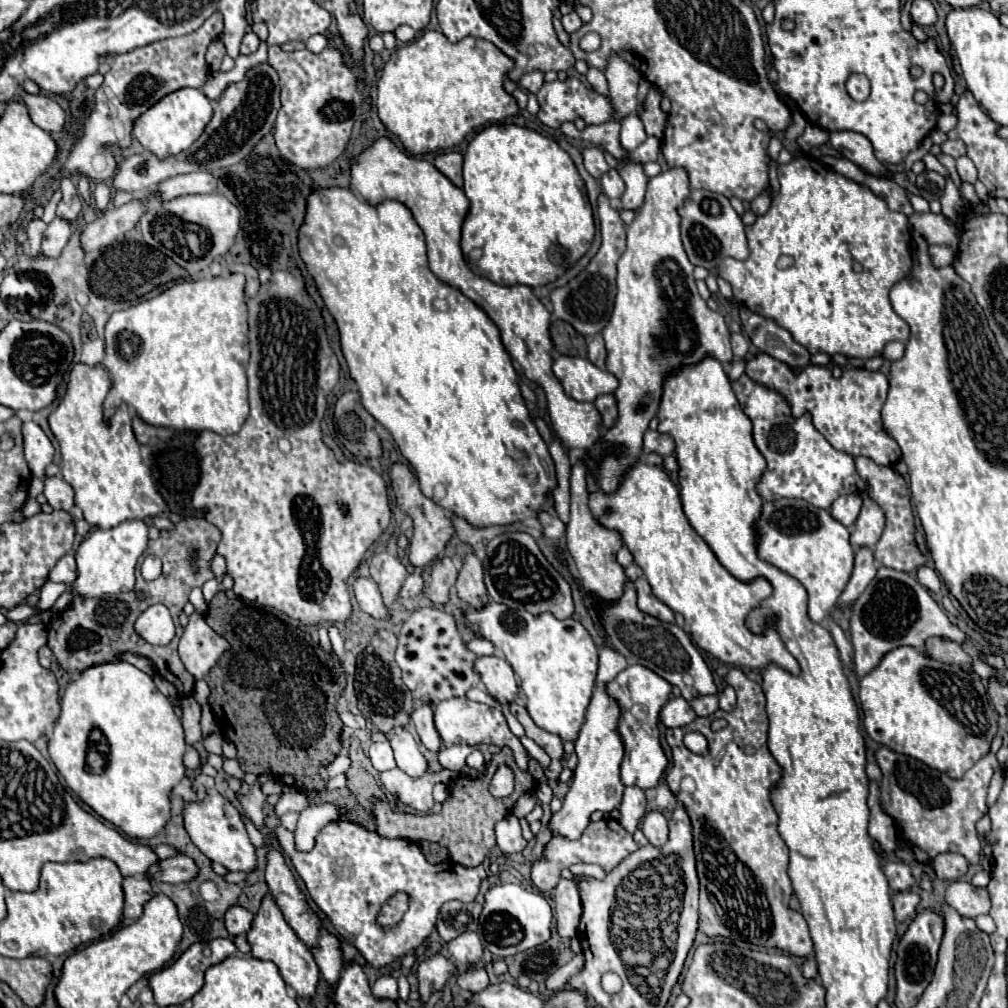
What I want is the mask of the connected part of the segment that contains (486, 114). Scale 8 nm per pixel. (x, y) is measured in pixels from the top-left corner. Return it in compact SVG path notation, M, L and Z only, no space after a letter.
M428 29L410 45L396 49L386 63L384 73L378 81L378 115L388 131L398 135L406 151L410 151L412 155L454 147L472 129L518 113L516 99L504 89L504 77L510 69L514 69L514 61L490 41L474 39L472 35L468 35L458 43L450 43L440 31Z

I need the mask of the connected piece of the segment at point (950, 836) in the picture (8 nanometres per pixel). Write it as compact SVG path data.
M882 747L876 753L876 761L886 775L886 787L882 787L882 811L890 815L902 829L902 837L926 851L930 857L940 853L958 853L964 855L970 865L980 861L980 839L974 829L976 821L988 811L986 793L992 779L992 773L998 767L994 755L982 757L972 769L968 769L960 779L948 777L918 759L896 753L888 747Z

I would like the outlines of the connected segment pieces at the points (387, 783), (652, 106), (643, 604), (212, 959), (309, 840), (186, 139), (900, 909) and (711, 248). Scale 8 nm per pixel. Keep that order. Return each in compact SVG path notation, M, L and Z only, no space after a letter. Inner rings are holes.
M398 767L380 773L380 779L384 787L396 795L400 801L410 805L412 809L426 813L432 805L432 789L436 783L450 783L450 779L456 779L458 773L450 769L440 769L440 771L426 771L422 777L410 777L408 773L400 771Z
M650 89L642 111L642 123L646 127L646 133L658 139L664 137L664 129L666 129L666 113L660 109L660 99L662 95L656 89Z
M644 577L634 581L634 585L636 585L636 591L638 591L638 607L640 607L640 611L644 611L644 613L648 613L652 617L658 617L658 619L662 619L666 623L674 623L674 611L652 595L652 587Z
M210 939L210 941L192 943L172 965L152 973L150 989L154 993L156 1005L158 1007L168 1007L168 1005L178 1005L178 1003L184 1003L186 999L190 999L196 991L200 991L200 987L204 983L204 971L210 965L220 963L222 959L232 955L234 951L236 951L236 947L234 947L234 943L230 939Z
M318 803L318 805L304 809L298 817L298 827L294 831L296 847L300 851L310 851L320 827L324 827L336 819L338 819L338 811L332 803Z
M182 87L178 91L168 93L158 103L154 103L146 113L136 117L132 135L142 143L142 147L164 157L168 153L180 153L188 149L200 137L210 119L212 119L210 99L200 89Z
M898 891L892 893L892 905L898 921L904 921L916 913L916 905L920 903L920 897L912 891Z
M692 189L688 199L684 201L684 207L680 209L680 217L682 217L680 223L682 243L692 265L702 265L710 273L714 273L720 261L726 257L734 257L734 259L748 257L744 223L724 195L704 191L704 189Z

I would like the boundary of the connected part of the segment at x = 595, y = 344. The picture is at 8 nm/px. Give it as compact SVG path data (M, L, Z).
M596 333L592 337L592 341L588 343L588 359L598 367L598 369L604 369L604 363L606 363L606 349L604 349L604 339L600 333Z

